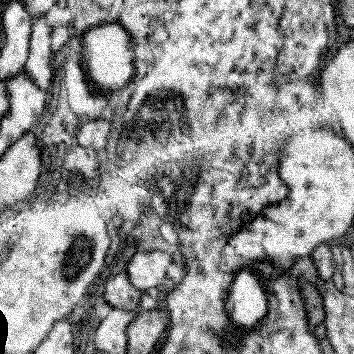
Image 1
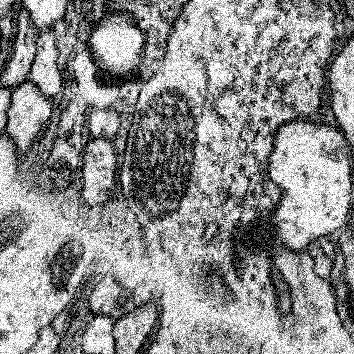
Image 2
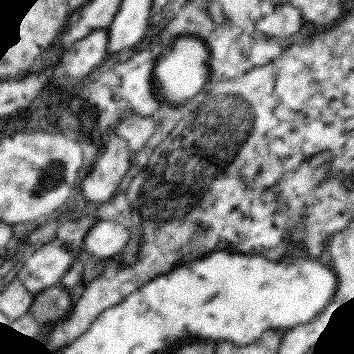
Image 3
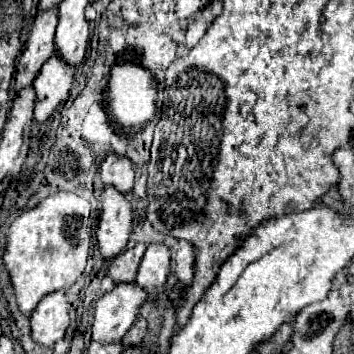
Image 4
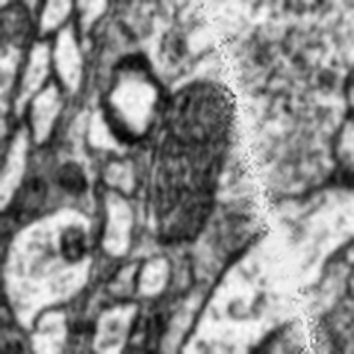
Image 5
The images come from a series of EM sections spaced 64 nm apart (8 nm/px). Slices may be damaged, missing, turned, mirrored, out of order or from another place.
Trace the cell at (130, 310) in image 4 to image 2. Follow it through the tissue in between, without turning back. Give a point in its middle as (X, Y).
(98, 340)

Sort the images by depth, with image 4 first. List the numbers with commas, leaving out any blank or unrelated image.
4, 5, 3, 1, 2

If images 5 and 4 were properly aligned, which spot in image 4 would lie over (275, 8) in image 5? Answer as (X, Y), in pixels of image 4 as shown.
(278, 19)

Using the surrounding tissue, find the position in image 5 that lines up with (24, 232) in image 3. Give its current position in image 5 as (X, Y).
(74, 311)

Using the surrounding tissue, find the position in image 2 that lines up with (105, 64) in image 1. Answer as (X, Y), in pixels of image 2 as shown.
(116, 61)

